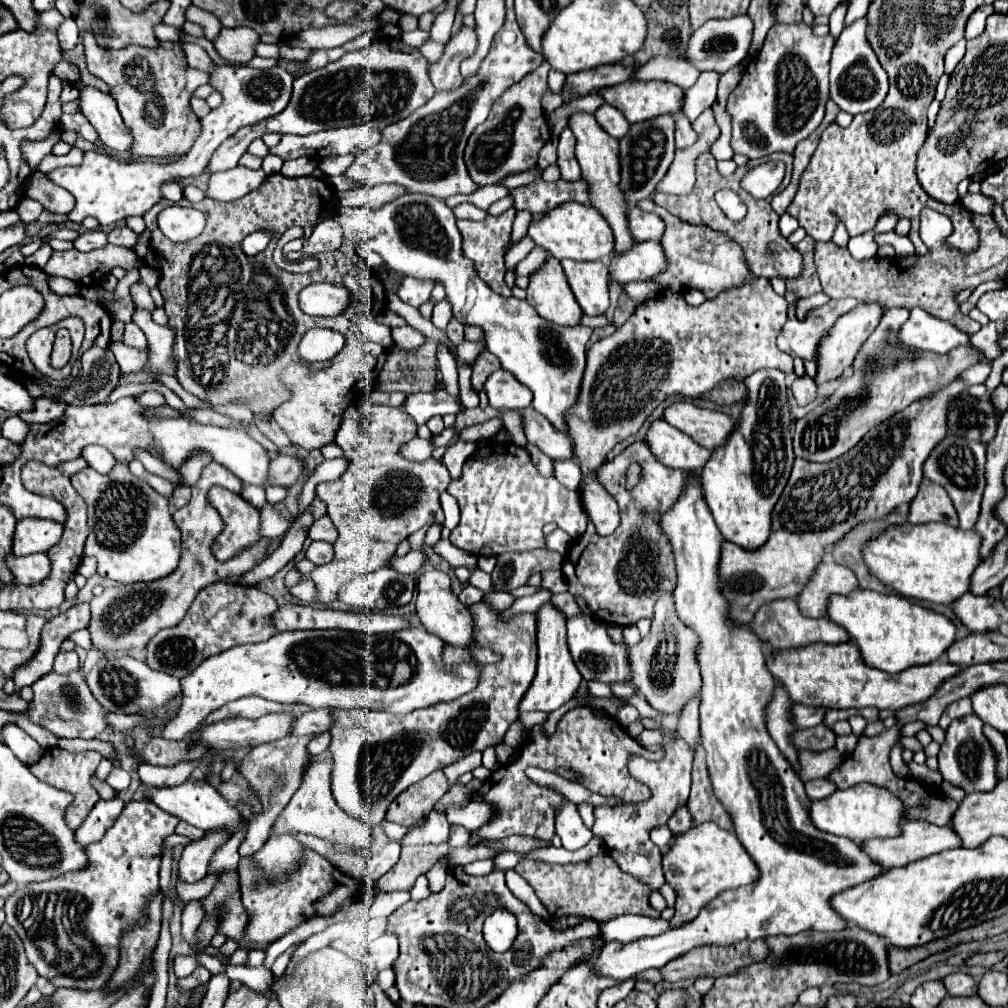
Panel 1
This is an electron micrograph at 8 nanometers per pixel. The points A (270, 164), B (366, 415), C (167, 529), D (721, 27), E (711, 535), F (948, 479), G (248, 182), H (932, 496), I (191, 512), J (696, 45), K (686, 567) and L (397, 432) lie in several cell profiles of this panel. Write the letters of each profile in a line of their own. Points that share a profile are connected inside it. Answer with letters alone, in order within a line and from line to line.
A
B L
C
D J
E K
F
G
H
I

